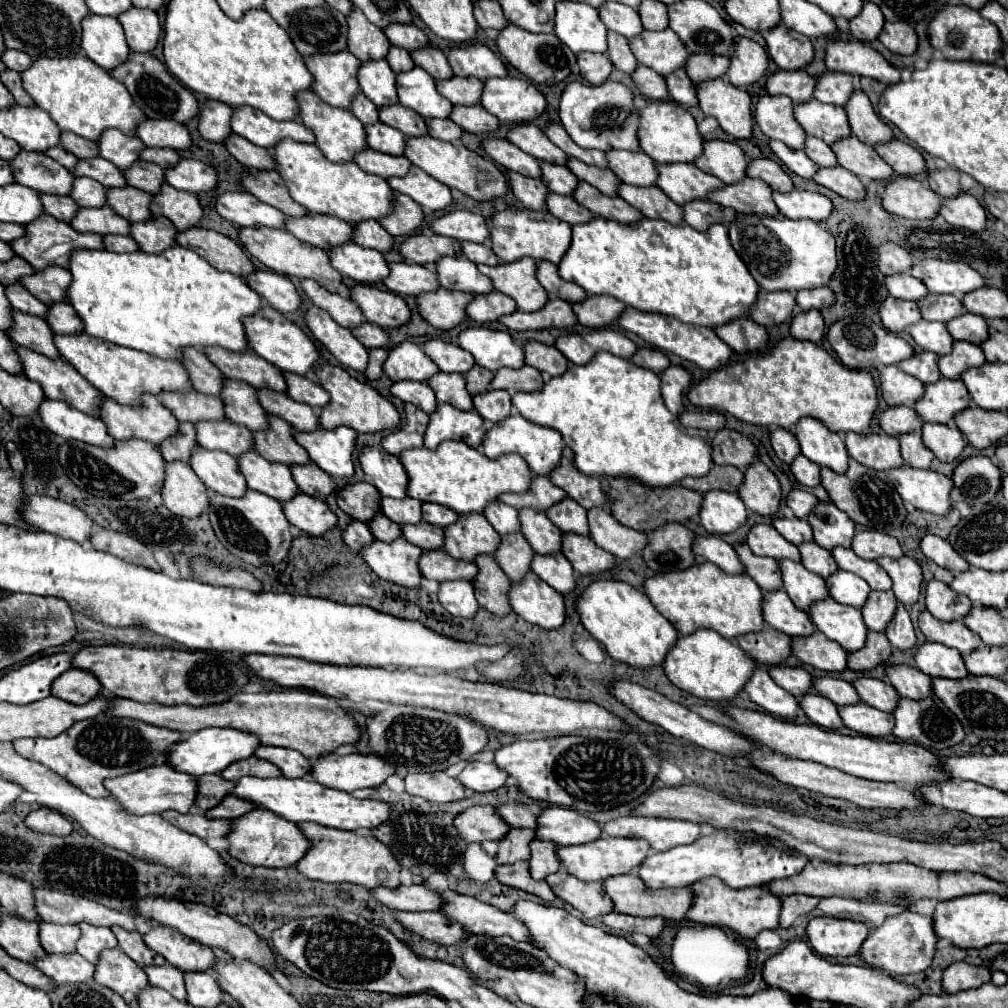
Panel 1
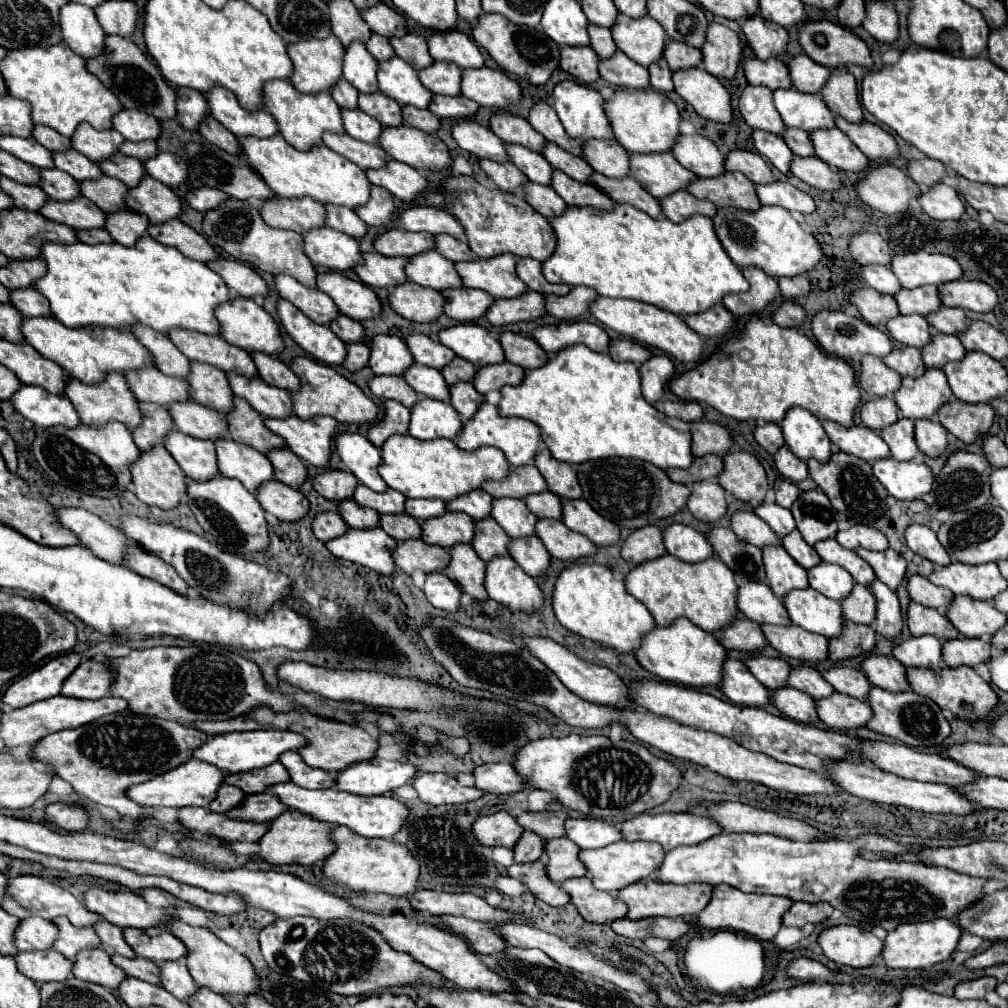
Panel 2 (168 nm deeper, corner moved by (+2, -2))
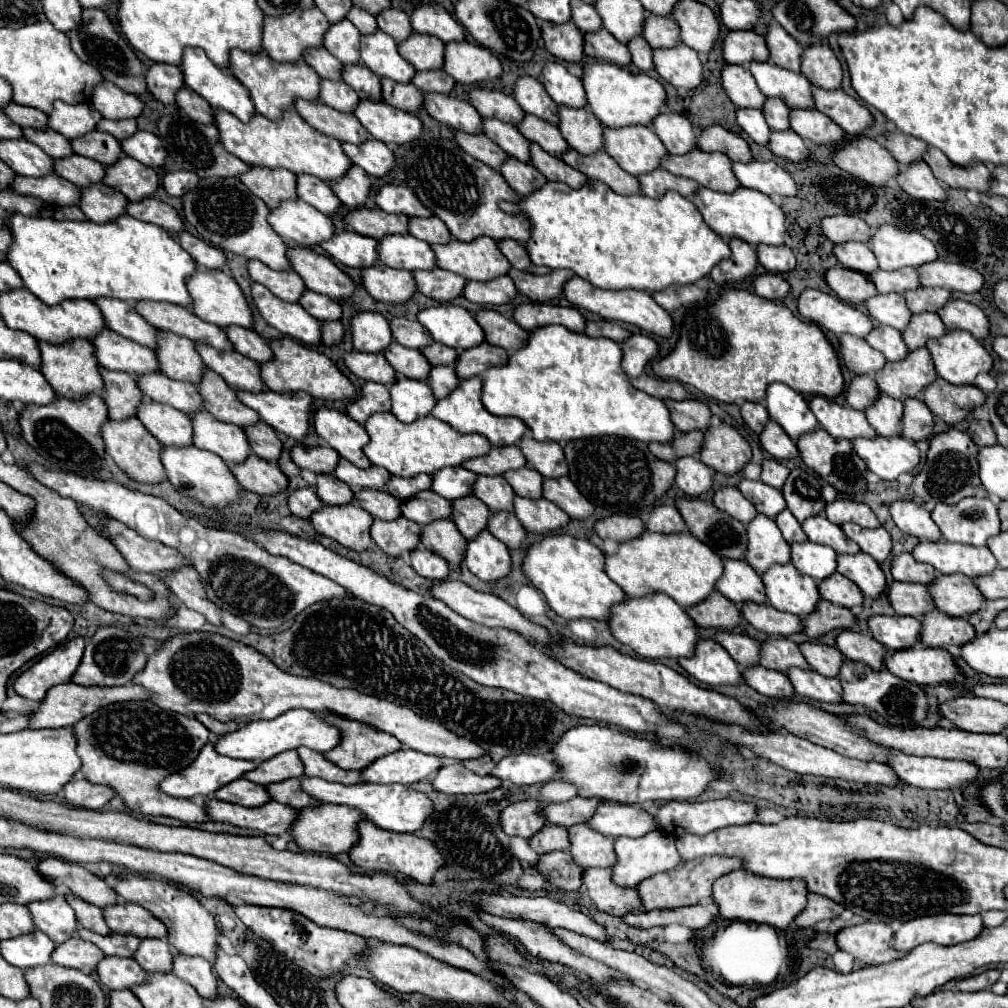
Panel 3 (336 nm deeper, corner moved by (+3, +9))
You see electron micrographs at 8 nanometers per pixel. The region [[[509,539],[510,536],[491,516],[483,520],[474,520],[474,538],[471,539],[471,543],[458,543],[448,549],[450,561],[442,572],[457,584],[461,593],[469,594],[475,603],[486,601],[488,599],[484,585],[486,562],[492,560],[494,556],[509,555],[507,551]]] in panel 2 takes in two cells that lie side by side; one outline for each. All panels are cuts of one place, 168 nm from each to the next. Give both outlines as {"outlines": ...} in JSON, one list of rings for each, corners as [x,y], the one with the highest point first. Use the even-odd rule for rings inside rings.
{"outlines":[[[[491,516],[483,520],[474,520],[474,538],[471,539],[470,545],[485,563],[492,560],[494,556],[509,555],[507,551],[509,539],[510,536]]],[[[458,543],[448,549],[449,564],[442,572],[453,580],[461,593],[469,594],[475,603],[488,599],[484,579],[486,563],[472,550],[470,543]]]]}

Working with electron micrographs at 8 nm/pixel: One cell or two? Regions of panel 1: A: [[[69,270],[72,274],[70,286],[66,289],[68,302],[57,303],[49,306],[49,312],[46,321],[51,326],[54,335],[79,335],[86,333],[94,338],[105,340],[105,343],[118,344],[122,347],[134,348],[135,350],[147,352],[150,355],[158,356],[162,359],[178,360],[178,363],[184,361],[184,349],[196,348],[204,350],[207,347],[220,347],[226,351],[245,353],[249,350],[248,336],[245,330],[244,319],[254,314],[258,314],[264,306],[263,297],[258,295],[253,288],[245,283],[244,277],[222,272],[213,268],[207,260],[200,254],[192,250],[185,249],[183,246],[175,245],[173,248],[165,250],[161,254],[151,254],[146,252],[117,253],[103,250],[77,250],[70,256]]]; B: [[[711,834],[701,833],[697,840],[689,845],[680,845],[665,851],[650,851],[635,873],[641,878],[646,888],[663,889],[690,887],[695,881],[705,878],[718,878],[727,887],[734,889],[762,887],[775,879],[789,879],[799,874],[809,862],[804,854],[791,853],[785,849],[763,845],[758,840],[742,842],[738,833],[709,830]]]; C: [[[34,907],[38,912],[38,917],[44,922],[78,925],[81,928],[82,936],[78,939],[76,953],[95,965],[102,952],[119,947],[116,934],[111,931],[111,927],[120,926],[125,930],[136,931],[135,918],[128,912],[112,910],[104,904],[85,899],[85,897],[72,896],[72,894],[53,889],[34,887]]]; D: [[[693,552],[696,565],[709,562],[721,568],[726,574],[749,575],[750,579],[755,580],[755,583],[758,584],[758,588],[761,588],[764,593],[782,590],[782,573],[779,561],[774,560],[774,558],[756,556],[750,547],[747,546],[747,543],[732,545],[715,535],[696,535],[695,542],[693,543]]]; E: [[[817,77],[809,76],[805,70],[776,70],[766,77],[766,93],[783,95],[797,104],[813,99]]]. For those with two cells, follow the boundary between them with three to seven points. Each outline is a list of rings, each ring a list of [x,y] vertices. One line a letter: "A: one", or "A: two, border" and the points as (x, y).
A: two, border (68, 301), (81, 321), (84, 332)
B: one
C: two, border (77, 924), (83, 922), (90, 925), (108, 926), (110, 928)
D: two, border (734, 545), (734, 550), (746, 573)
E: one

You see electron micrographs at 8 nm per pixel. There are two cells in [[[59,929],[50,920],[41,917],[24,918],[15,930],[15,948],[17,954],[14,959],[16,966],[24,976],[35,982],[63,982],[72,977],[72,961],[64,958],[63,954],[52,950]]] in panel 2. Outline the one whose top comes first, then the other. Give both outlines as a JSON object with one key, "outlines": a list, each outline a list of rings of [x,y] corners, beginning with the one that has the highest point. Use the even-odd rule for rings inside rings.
{"outlines":[[[[41,917],[24,918],[15,930],[16,951],[52,950],[59,929]]],[[[55,950],[17,951],[16,966],[35,982],[63,982],[72,977],[72,961]]]]}

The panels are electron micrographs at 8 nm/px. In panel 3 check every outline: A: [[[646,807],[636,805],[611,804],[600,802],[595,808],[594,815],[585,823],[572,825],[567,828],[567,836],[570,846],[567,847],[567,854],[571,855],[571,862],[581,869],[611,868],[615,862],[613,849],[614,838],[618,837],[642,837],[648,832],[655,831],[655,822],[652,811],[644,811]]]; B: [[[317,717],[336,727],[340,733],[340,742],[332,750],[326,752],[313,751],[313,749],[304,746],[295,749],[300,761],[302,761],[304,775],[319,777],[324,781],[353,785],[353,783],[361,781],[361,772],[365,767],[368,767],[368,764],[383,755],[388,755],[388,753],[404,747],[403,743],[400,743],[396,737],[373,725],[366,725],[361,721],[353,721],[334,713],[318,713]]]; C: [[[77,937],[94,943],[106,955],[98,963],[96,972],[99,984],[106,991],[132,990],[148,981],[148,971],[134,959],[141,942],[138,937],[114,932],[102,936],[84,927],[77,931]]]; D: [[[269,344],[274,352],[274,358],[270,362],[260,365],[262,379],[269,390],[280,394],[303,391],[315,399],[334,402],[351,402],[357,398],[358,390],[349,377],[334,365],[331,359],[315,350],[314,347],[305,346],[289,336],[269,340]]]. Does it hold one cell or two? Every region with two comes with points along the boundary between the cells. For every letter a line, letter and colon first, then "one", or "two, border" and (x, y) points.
A: two, border (584, 824), (601, 834), (613, 838)
B: two, border (322, 752), (321, 754), (325, 758), (340, 767), (360, 772)
C: two, border (106, 956), (115, 955), (133, 958)
D: one

